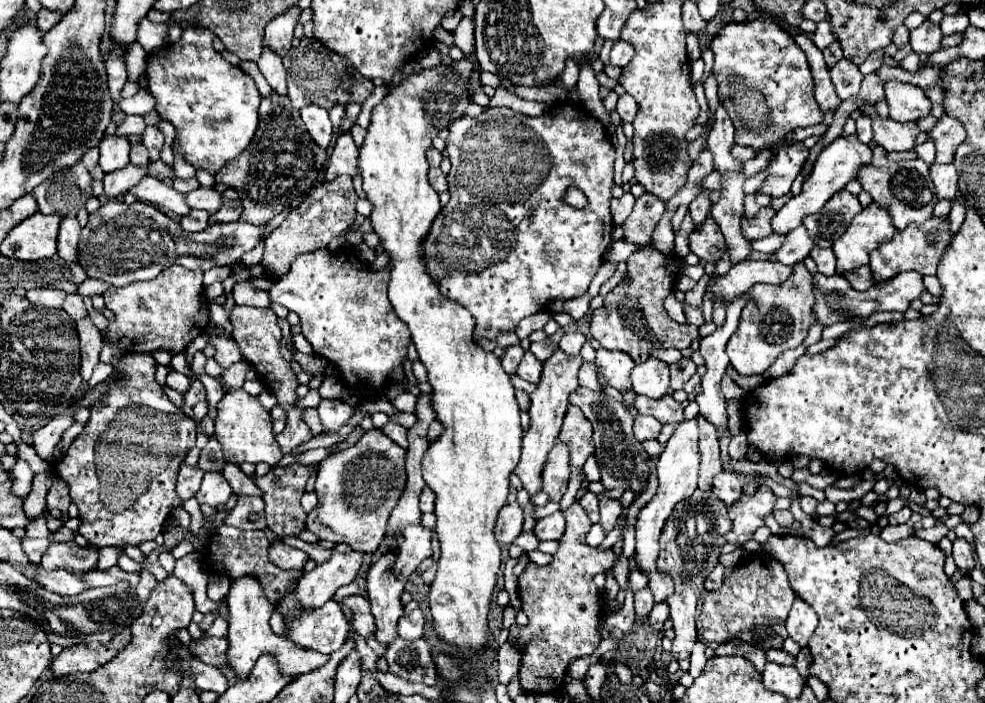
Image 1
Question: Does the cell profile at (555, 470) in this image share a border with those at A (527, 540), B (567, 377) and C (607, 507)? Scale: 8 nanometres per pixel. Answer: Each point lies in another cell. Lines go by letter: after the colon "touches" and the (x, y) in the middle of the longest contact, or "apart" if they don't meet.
A: apart
B: touches (543, 465)
C: apart

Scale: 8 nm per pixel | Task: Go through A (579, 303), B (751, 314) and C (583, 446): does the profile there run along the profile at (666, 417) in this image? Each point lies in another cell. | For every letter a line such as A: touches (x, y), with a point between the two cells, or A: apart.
A: apart
B: apart
C: apart

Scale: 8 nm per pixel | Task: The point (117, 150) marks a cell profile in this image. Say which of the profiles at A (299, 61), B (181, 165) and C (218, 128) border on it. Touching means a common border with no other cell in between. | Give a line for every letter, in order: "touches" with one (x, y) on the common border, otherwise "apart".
A: apart
B: apart
C: apart

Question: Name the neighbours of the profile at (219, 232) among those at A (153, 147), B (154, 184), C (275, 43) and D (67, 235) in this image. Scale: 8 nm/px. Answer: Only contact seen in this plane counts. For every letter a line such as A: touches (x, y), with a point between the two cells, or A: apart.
A: apart
B: touches (157, 208)
C: apart
D: touches (78, 245)

